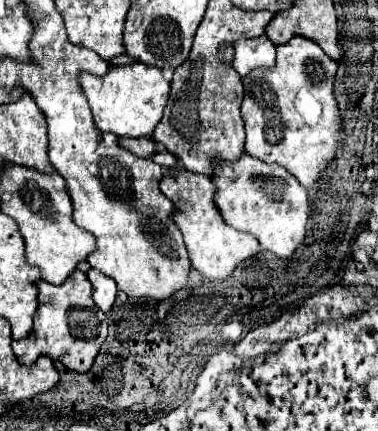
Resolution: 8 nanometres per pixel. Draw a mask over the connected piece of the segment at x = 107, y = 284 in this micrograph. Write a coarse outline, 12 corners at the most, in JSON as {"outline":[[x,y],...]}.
{"outline":[[95,268],[87,272],[97,308],[109,312],[117,296],[115,280]]}

